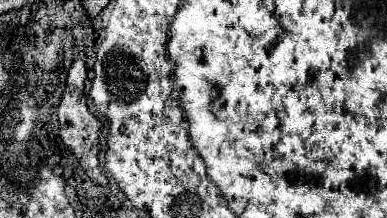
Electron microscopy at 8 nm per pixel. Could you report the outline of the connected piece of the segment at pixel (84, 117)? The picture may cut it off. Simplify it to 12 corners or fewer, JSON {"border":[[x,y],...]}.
{"border":[[76,57],[58,107],[60,137],[98,185],[102,121],[84,97],[86,65]]}

